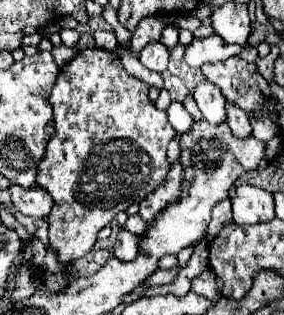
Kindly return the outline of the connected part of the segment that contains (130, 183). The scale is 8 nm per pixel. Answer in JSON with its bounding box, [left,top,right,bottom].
[36,48,176,266]

